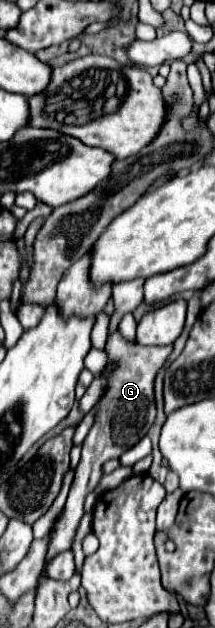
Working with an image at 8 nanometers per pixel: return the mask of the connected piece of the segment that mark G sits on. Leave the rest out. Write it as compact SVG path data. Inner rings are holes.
M117 331L109 337L107 347L105 347L109 361L117 361L117 369L111 373L109 377L109 385L99 401L99 409L97 409L97 417L95 423L87 435L87 439L83 441L83 451L81 451L81 461L77 465L75 471L75 479L65 503L65 509L55 525L53 531L53 541L49 545L49 553L47 559L55 557L59 551L69 549L71 541L73 541L73 531L79 525L79 519L83 517L83 501L85 495L91 493L97 485L97 481L101 479L101 467L105 461L109 459L119 459L125 451L129 451L135 443L139 443L149 427L155 421L155 401L153 401L153 381L155 381L155 373L163 367L165 359L169 357L169 353L173 351L173 345L169 347L143 347L143 345L135 345L135 343L127 343Z

